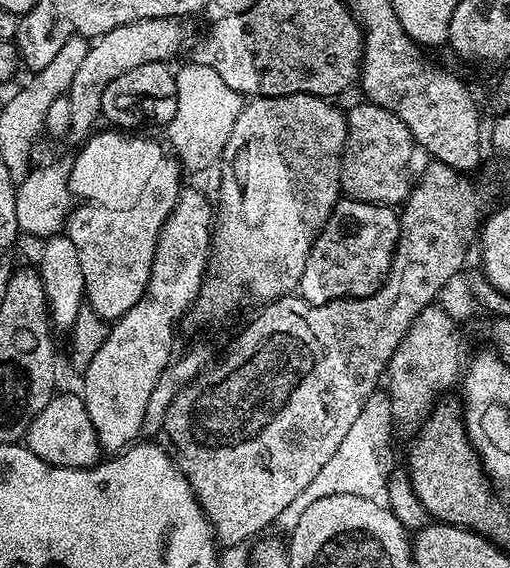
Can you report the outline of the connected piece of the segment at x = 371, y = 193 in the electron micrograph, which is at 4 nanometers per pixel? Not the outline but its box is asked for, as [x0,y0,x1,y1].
[341,101,415,205]

